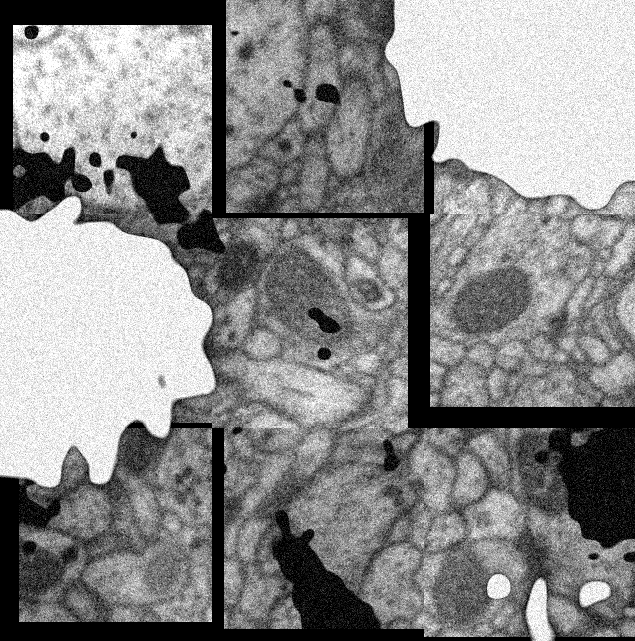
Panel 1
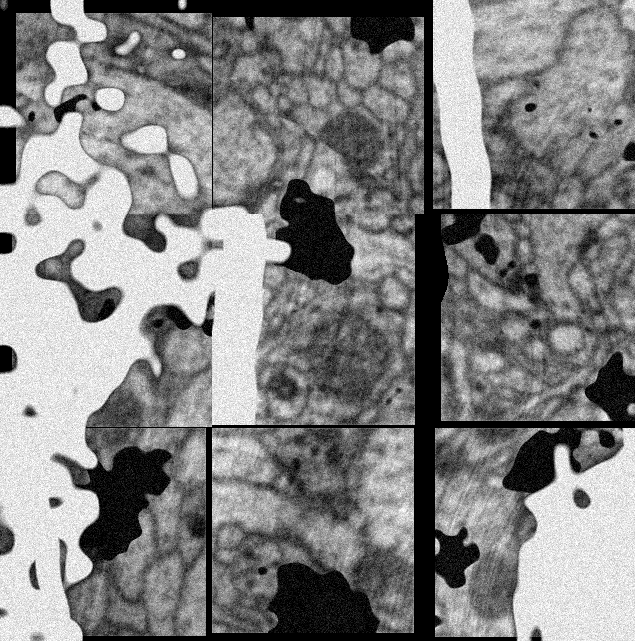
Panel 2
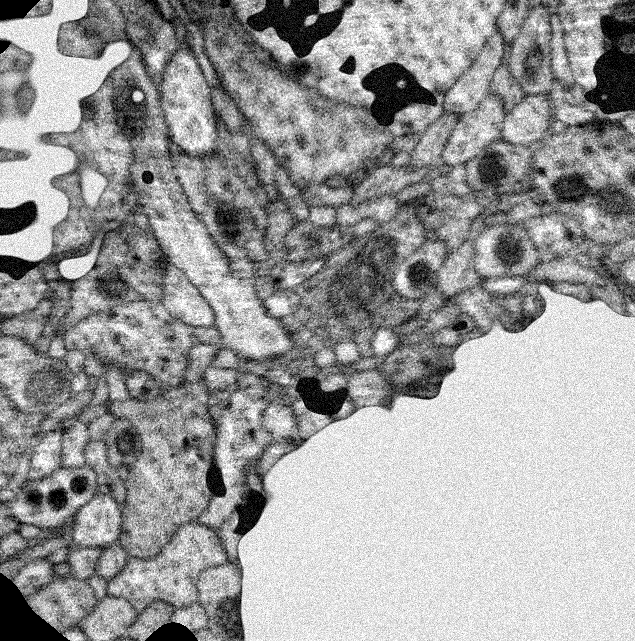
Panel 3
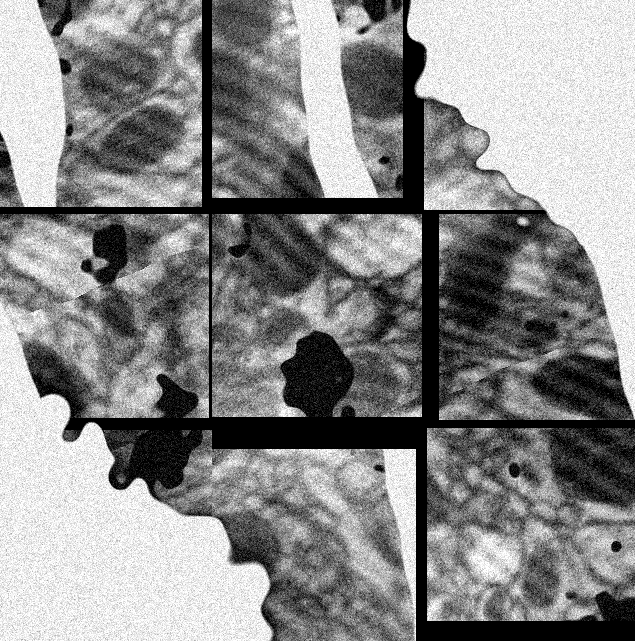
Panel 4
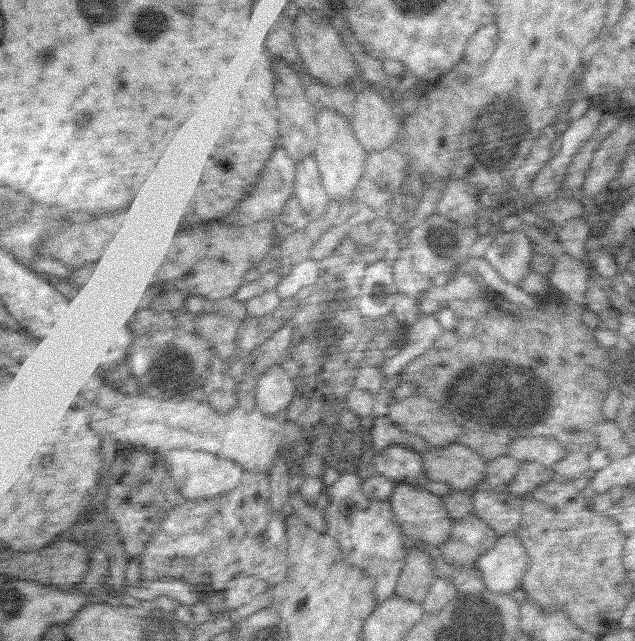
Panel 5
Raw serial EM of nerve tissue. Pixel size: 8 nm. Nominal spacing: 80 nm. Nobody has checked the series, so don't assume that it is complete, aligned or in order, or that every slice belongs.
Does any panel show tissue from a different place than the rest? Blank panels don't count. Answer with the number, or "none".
4

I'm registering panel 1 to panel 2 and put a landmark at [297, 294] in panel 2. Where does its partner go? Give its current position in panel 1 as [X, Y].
[367, 361]

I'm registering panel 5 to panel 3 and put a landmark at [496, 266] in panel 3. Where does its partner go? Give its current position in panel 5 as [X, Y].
[438, 265]

